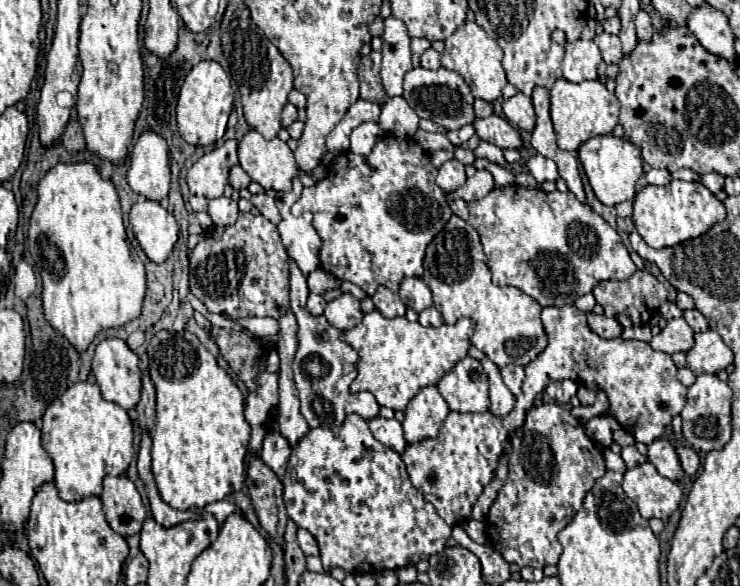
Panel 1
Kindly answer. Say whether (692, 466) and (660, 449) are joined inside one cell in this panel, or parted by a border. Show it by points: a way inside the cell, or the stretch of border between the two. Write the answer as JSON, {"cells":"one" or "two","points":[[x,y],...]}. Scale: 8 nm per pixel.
{"cells":"two","points":[[676,445],[675,450],[677,451],[678,457],[680,458],[682,469],[685,471],[685,474]]}

